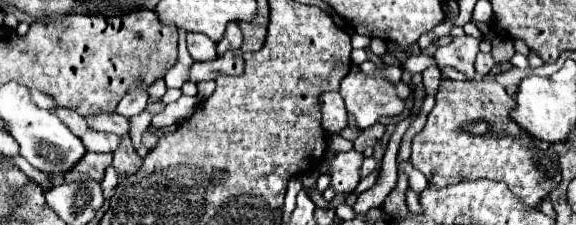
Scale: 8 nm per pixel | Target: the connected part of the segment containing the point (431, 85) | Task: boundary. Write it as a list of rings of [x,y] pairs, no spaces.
[[[429,67],[429,69],[423,71],[423,85],[425,85],[425,91],[429,95],[437,93],[439,83],[441,83],[441,71],[437,67]]]

